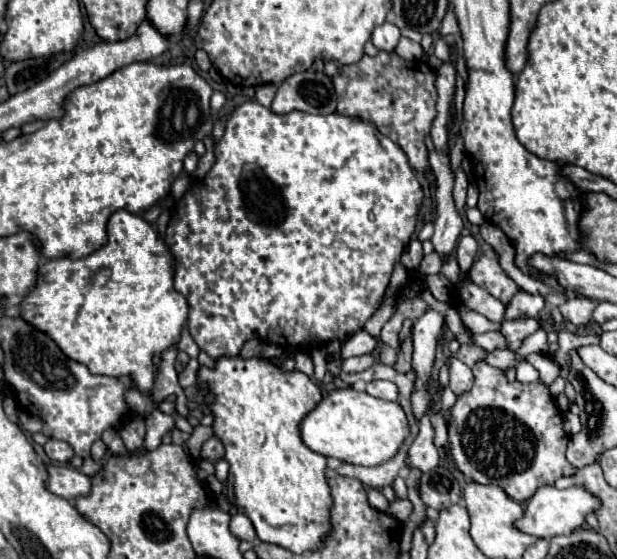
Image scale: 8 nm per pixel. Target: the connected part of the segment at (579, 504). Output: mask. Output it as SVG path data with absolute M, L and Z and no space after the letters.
M573 485L563 491L559 491L555 487L541 487L527 501L525 515L523 515L523 519L517 521L517 529L525 531L529 535L541 537L541 539L551 539L555 535L569 535L585 523L585 517L589 513L595 513L599 507L601 507L601 501L581 485Z

